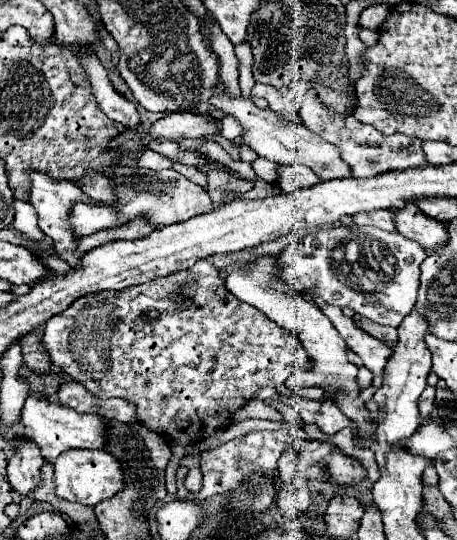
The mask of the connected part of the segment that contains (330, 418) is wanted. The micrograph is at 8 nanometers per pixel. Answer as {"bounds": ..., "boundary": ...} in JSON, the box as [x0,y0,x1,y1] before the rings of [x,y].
{"bounds":[316,400,354,436],"boundary":[[[324,400],[324,406],[320,408],[322,418],[316,420],[316,424],[328,434],[334,436],[336,432],[340,432],[342,428],[354,428],[354,422],[350,418],[344,418],[342,410],[332,402],[332,400]]]}

